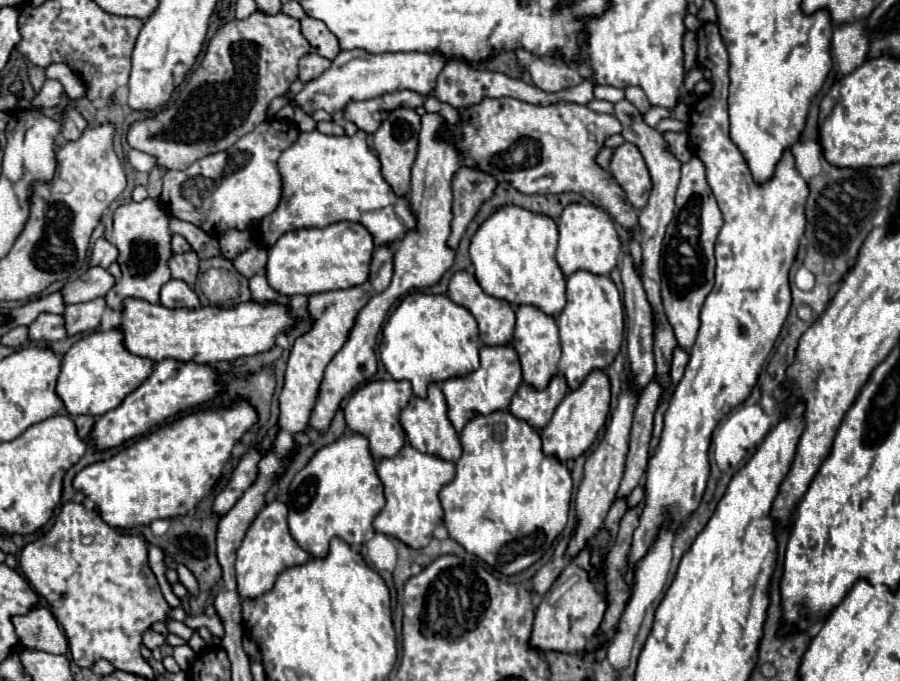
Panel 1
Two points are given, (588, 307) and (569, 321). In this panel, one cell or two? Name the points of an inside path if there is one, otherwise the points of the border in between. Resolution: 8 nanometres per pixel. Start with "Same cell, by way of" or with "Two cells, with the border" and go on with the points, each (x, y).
Same cell, by way of (578, 313)

